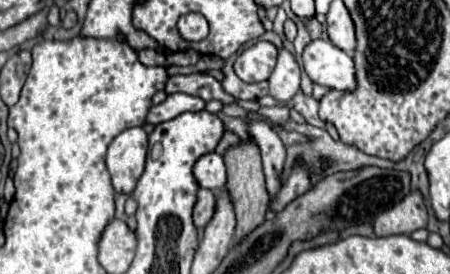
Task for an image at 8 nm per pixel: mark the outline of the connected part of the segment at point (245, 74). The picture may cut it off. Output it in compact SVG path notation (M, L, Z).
M256 43L256 47L244 49L244 61L238 57L234 63L236 75L246 83L266 81L276 65L278 49L272 43Z

